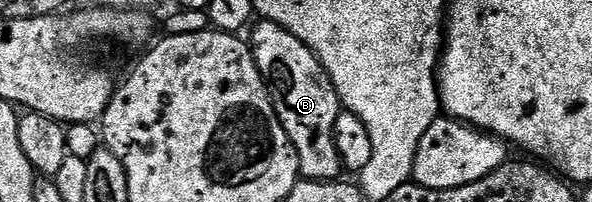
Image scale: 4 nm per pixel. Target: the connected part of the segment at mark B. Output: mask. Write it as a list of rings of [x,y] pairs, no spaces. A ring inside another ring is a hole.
[[[260,20],[258,24],[250,30],[249,44],[277,115],[297,151],[300,174],[309,181],[334,181],[344,172],[335,146],[335,124],[341,112],[337,91],[323,64],[297,35],[272,21]]]

